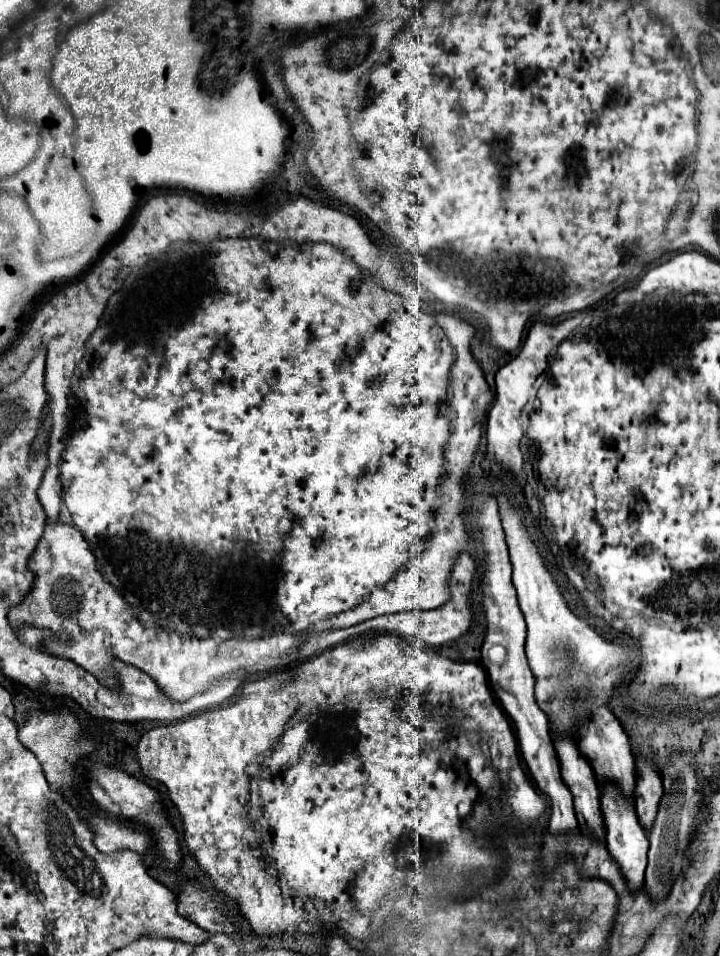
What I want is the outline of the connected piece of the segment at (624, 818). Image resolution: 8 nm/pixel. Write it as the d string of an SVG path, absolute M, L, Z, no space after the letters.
M602 787L602 811L606 823L606 847L610 847L610 855L614 855L614 861L618 863L618 867L622 867L622 875L626 875L628 887L634 887L634 891L638 891L638 887L644 885L644 869L648 853L646 831L638 823L632 801L622 797L612 787Z

